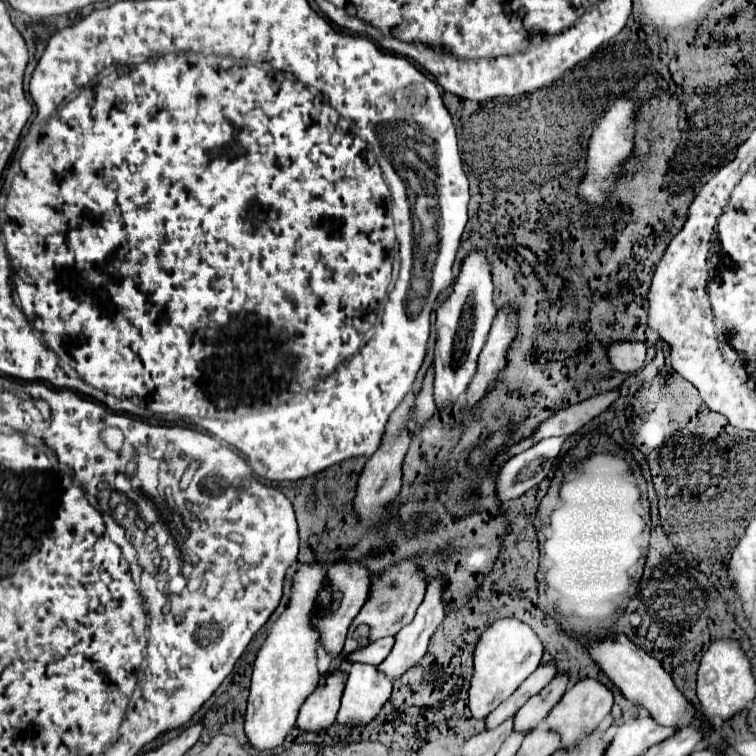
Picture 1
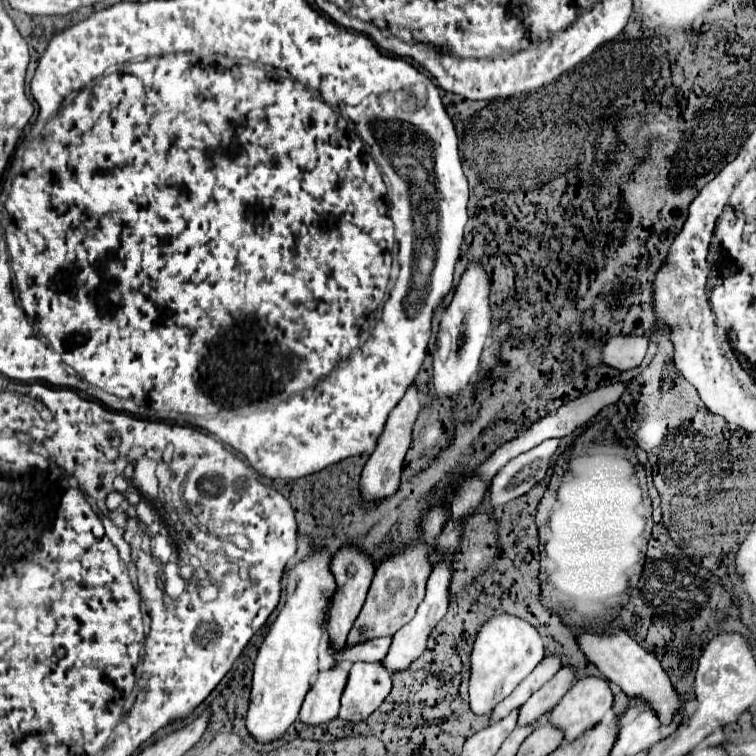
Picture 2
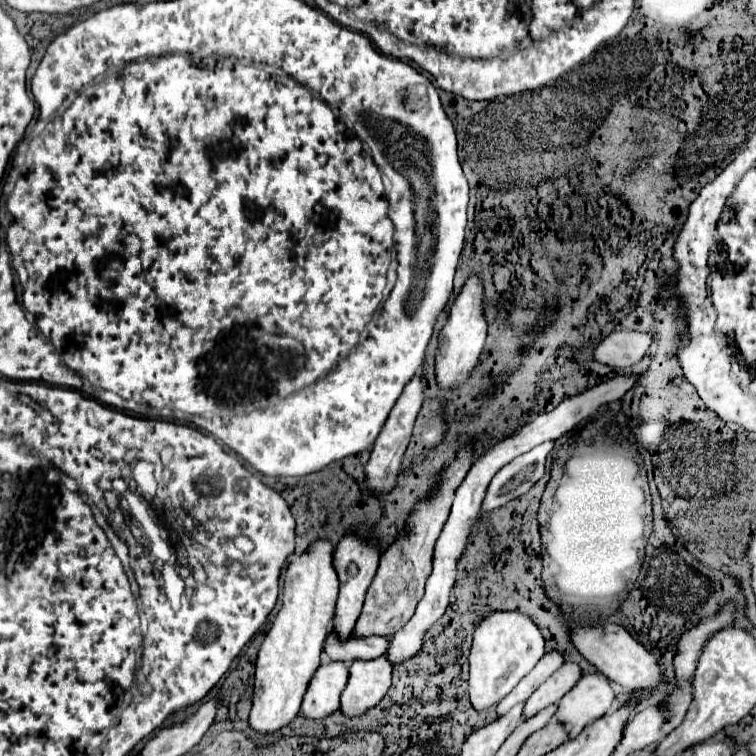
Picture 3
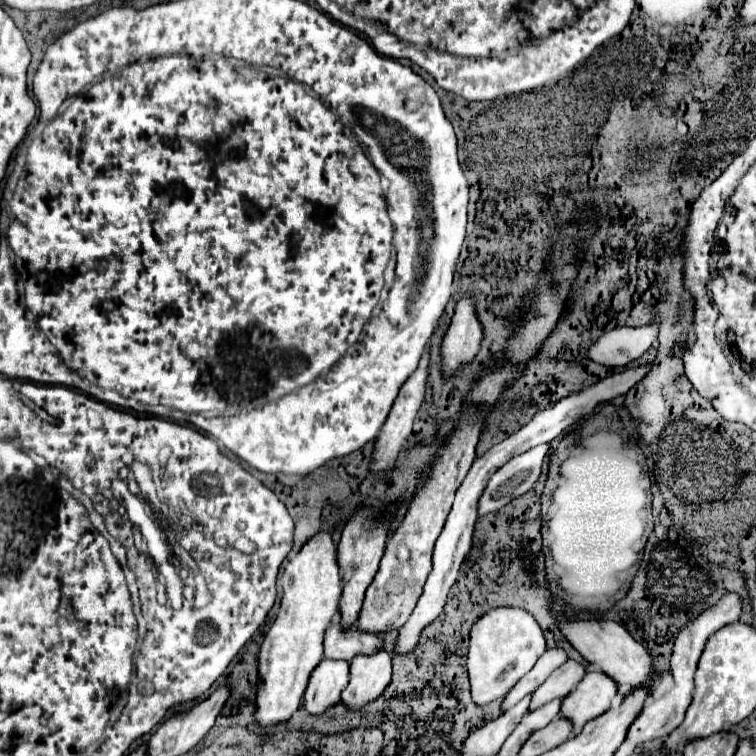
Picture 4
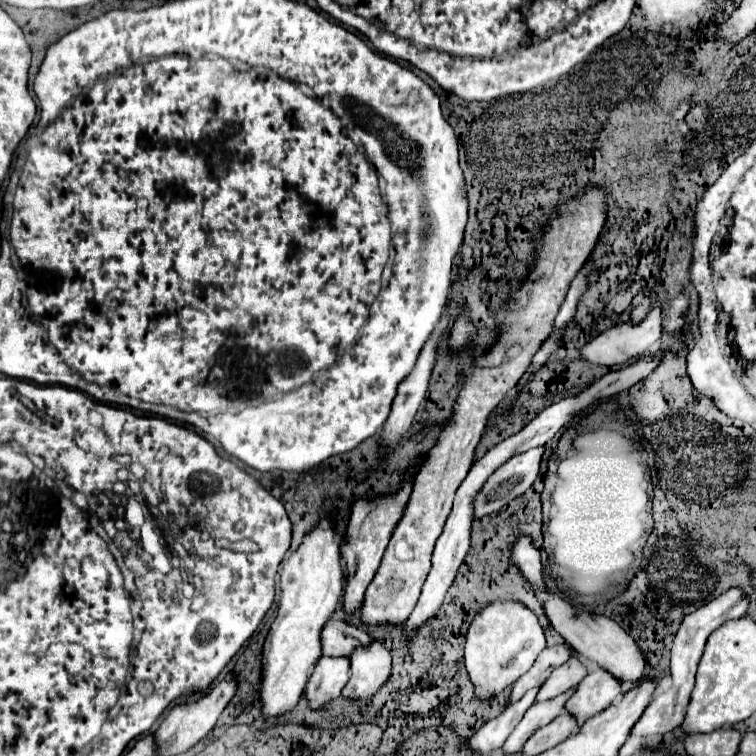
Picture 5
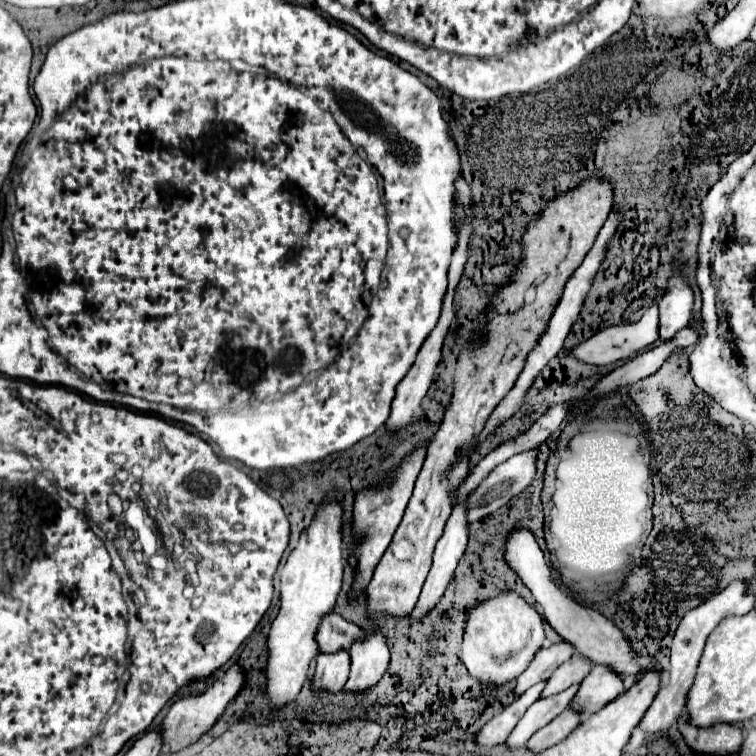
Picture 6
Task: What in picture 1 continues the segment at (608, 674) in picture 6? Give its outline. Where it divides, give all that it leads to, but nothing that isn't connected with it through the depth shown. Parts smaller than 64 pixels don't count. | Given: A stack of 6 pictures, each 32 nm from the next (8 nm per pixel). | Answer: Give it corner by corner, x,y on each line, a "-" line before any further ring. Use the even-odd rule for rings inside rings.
586,678
586,680
576,682
576,684
562,696
562,700
560,700
560,702
552,708
552,712
548,714
546,724
562,736
562,746
564,746
564,748
570,748
572,744
576,744
576,740
580,740
582,734
594,732
610,710
612,710
612,692
610,692
610,688
604,686
602,682
594,680
594,678

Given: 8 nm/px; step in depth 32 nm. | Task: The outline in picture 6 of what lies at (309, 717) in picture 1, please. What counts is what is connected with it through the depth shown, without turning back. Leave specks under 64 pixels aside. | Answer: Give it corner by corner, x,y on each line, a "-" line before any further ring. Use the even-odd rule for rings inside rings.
338,650
338,652
318,652
316,654
316,668
312,676
312,686
314,690
328,690
328,692
338,692
350,672
350,656
348,650

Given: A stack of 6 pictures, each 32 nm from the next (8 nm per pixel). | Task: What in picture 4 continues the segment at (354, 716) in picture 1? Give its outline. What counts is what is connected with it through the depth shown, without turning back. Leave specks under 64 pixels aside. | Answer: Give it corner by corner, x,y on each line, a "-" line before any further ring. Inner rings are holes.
386,650
374,654
356,654
350,660
350,682
342,692
342,702
350,708
362,708
376,700
390,684
392,656

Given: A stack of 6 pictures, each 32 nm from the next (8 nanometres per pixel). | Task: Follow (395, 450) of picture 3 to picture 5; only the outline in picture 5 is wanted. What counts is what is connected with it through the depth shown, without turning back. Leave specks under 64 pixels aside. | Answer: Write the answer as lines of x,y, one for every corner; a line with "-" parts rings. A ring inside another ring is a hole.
446,304
446,310
444,310
442,318
440,318
438,326
434,328
432,336
430,336
428,342
424,344
424,348
422,348
422,352
420,352
420,356
418,356
418,360
416,360
414,370
412,370
412,372
406,376
406,380
398,386
396,400
392,402
392,410
390,410
390,416
388,416
386,424
384,424
384,432
382,432
384,444
396,446
396,444
402,440
402,436
410,430
410,426
412,426
412,422
414,422
414,414
416,414
420,402
422,402
424,396
426,396
428,382
430,382
430,376
432,376
432,368
434,368
434,362
436,362
436,348
438,348
438,344
440,344
440,340
442,340
442,334
444,334
444,330
446,330
448,322
450,322
450,314
448,314
448,304

